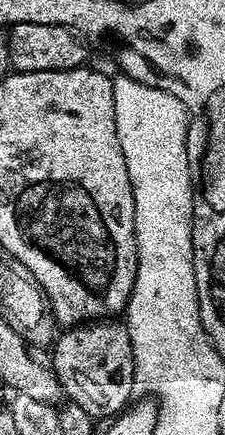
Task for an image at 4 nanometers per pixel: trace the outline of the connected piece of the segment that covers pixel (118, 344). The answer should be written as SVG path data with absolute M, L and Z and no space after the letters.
M100 319L64 328L62 332L54 338L49 352L55 378L66 400L77 403L92 419L111 419L122 413L132 400L131 393L136 392L133 347L126 324L115 319Z

